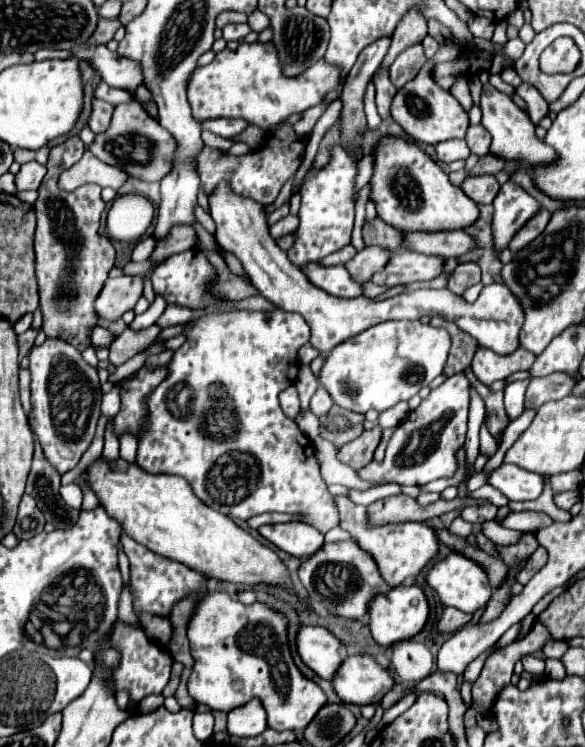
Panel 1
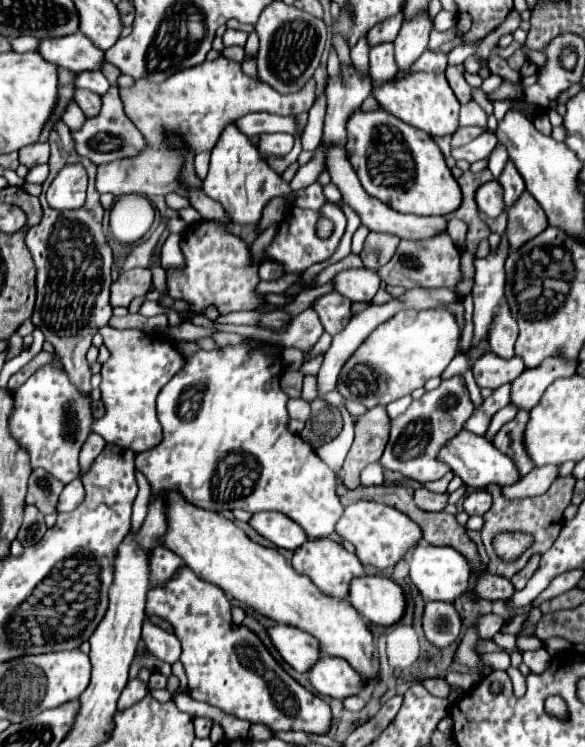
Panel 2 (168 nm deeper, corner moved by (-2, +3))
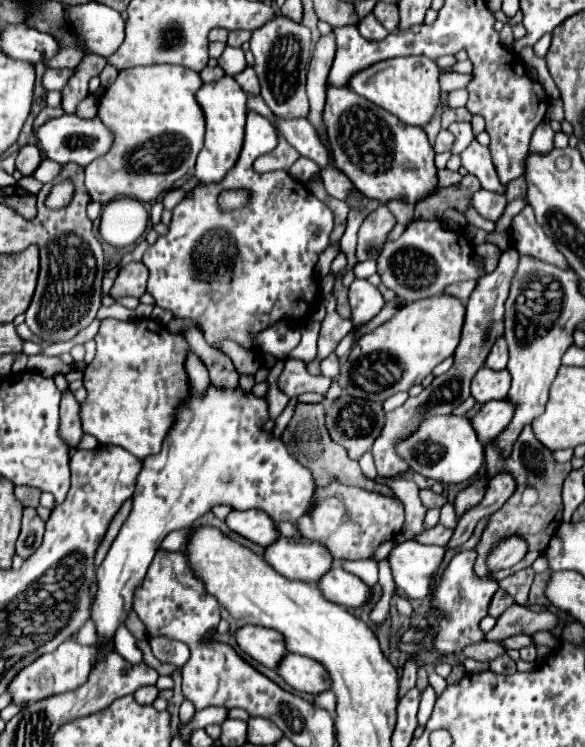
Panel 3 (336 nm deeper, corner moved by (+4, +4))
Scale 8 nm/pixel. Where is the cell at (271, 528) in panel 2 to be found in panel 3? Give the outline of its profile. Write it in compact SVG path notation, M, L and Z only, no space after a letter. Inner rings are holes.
M232 510L224 522L232 532L260 546L268 546L280 536L276 524L264 510Z

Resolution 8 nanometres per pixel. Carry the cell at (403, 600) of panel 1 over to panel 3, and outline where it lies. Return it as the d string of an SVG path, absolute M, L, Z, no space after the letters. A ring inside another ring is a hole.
M332 566L328 574L318 580L318 590L326 600L346 608L362 606L370 598L370 588L358 576L340 566Z

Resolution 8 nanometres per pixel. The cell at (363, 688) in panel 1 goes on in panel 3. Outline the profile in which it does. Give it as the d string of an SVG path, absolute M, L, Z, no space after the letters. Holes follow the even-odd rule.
M284 654L276 672L286 684L290 684L298 692L320 694L328 690L328 678L324 678L324 668L320 666L320 662L312 662L312 658Z

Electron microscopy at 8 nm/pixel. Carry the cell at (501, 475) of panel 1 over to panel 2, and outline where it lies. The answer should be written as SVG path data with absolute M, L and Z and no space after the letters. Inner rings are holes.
M460 431L454 439L450 439L450 443L446 443L446 447L442 447L440 455L438 455L444 463L450 465L452 473L462 477L462 481L468 485L468 487L474 487L474 489L486 489L488 485L496 483L496 485L514 485L518 483L522 477L518 473L518 469L514 467L514 463L510 461L510 457L502 455L496 447L492 447L492 443L488 443L486 439L478 437L478 435L472 435L470 431Z

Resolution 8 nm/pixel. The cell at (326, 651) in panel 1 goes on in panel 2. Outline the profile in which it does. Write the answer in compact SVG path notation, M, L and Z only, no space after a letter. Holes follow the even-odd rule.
M274 625L268 629L274 647L282 659L290 663L298 673L310 673L320 659L320 643L306 631L292 625Z

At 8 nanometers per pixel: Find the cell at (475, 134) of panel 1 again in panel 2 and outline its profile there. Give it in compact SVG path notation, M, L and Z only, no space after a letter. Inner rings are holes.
M460 127L460 129L454 133L454 137L452 137L452 147L466 145L466 143L470 143L472 139L480 137L482 133L486 133L486 129L482 129L482 127Z

